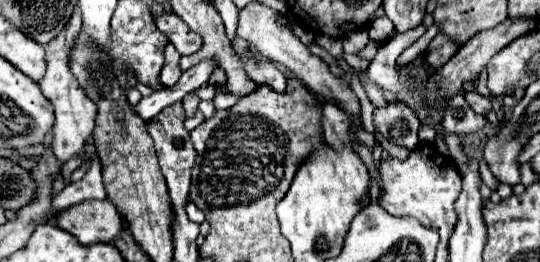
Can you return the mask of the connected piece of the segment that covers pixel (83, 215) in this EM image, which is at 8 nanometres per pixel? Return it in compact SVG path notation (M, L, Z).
M110 199L82 201L56 217L56 225L72 233L82 245L114 243L126 229L124 217Z

